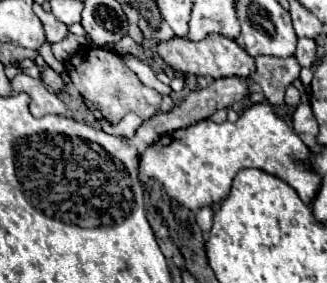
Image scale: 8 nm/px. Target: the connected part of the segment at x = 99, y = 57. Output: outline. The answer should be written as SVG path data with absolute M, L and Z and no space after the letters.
M81 48L71 60L67 60L67 74L75 86L75 90L89 100L107 120L117 124L127 112L139 114L143 120L149 120L151 116L157 114L159 104L161 104L161 94L155 92L153 88L147 88L135 72L131 72L125 64L123 58L107 48Z

